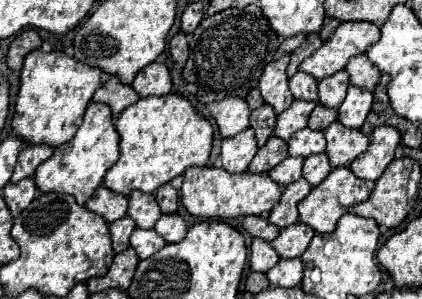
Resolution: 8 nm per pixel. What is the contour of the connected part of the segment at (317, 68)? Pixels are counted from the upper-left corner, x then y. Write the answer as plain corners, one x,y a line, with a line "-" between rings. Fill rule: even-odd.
366,21
340,23
332,37
302,65
300,71
316,77
318,81
342,71
344,65
354,57
364,53
372,43
380,39
380,27

